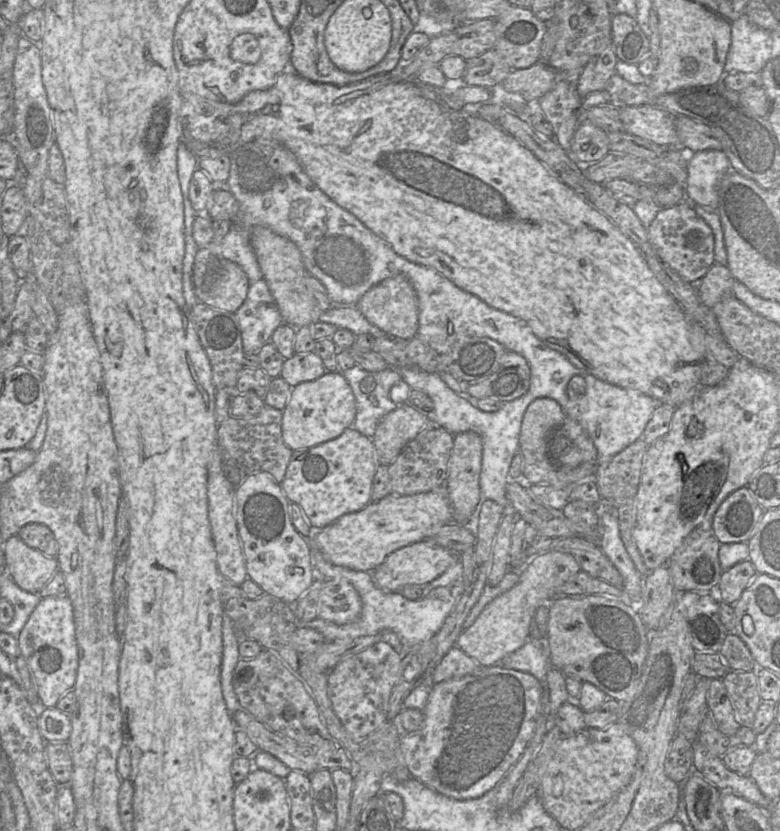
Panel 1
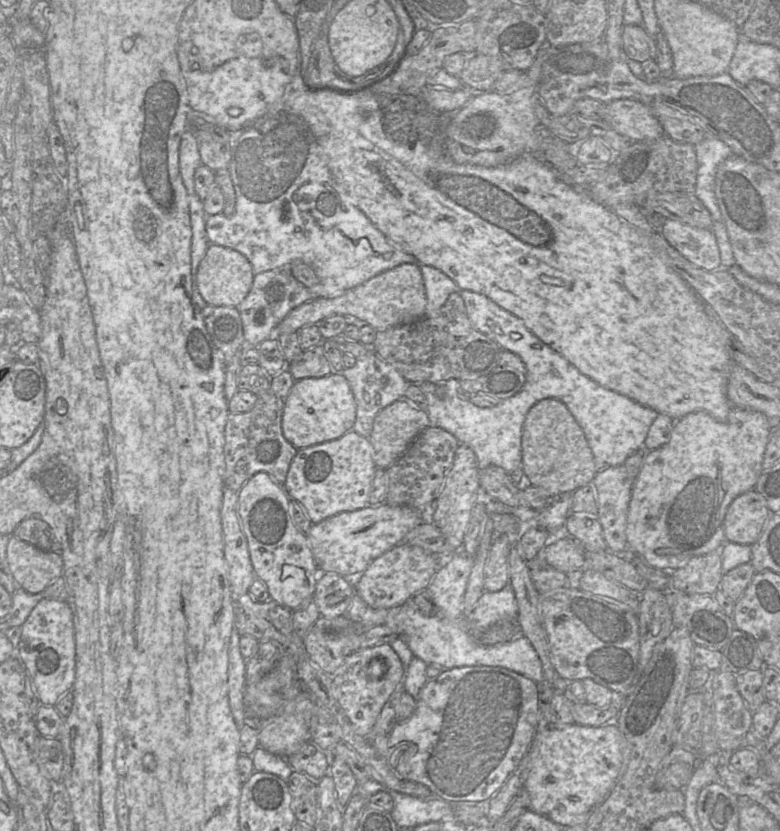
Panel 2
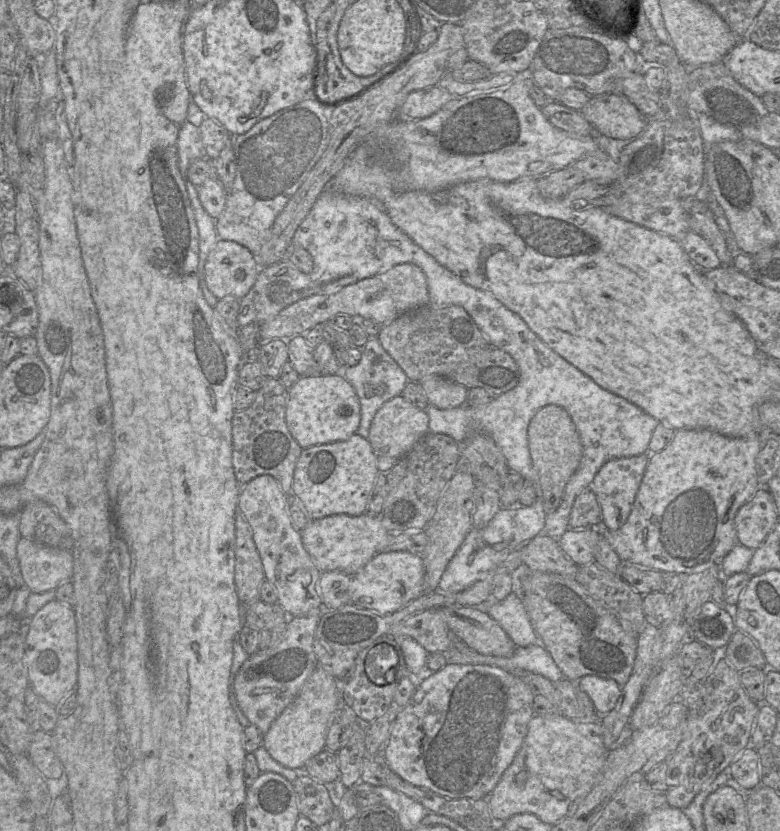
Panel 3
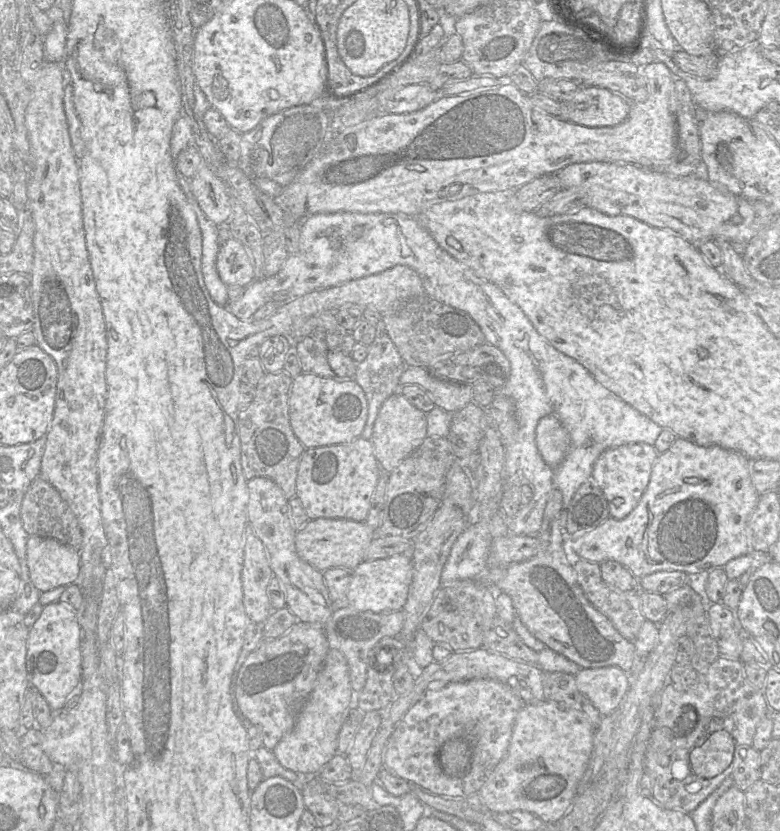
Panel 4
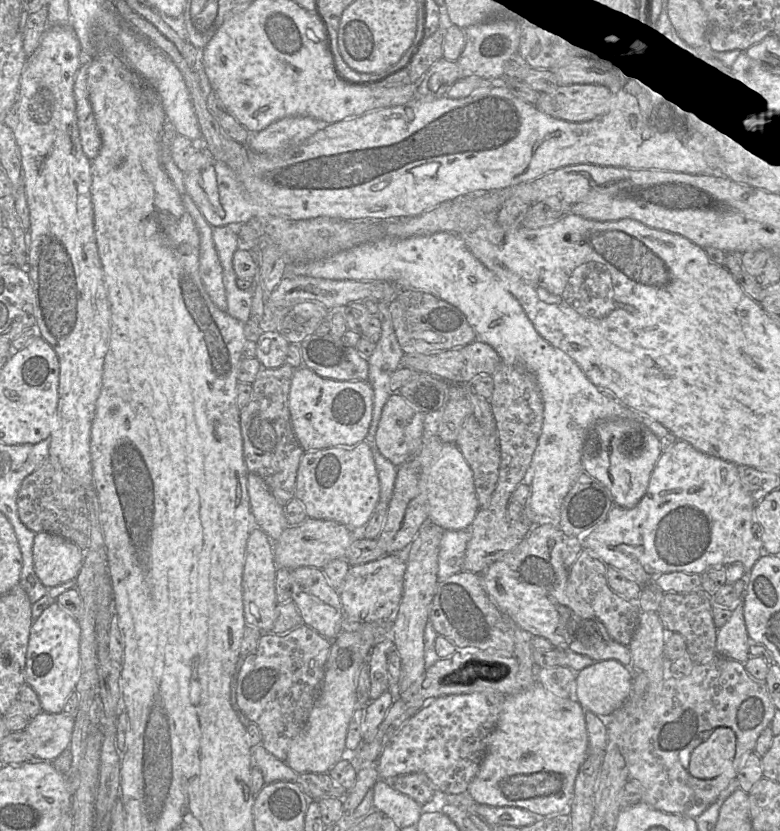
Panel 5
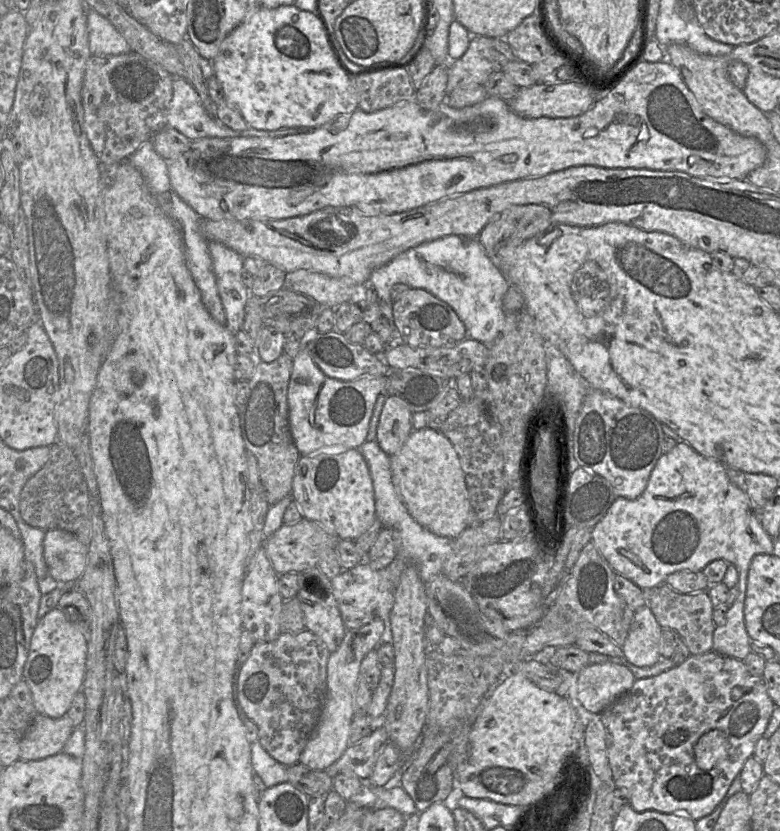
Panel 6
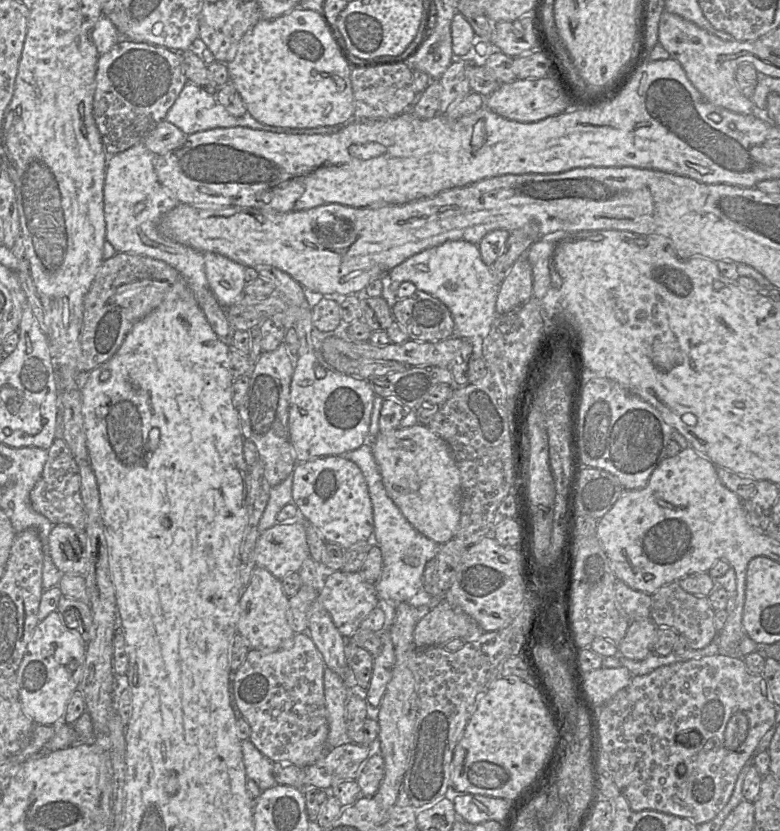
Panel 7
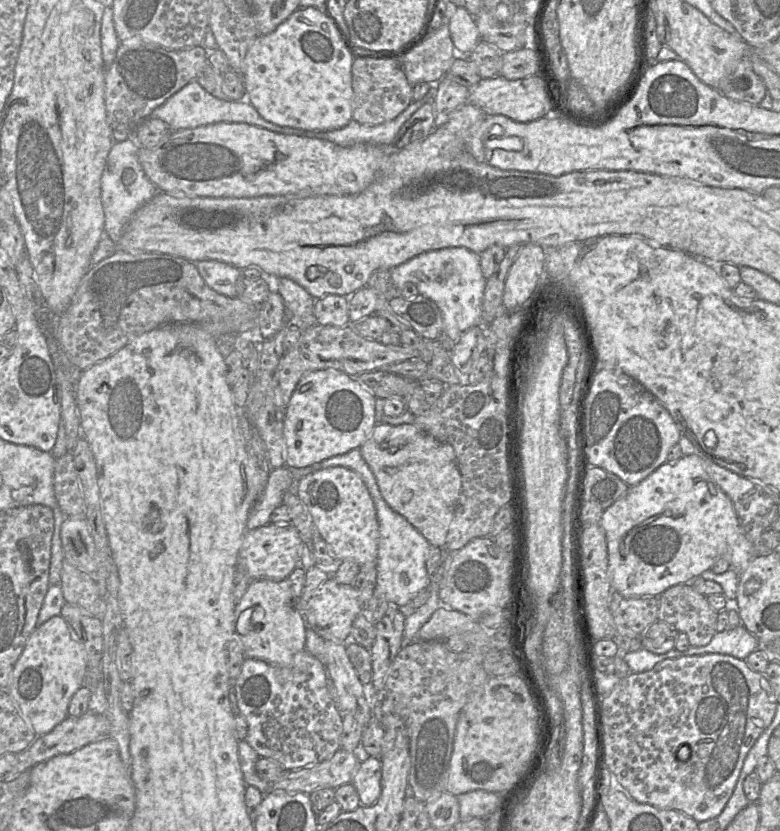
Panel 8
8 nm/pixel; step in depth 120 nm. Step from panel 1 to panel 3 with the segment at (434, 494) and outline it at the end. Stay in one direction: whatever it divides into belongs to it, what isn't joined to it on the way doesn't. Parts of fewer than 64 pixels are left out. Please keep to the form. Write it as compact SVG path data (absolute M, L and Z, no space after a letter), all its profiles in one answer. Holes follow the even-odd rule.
M368 512L359 516L337 514L310 520L301 531L303 545L320 572L341 571L349 576L360 571L381 551L387 544L389 535L381 517Z

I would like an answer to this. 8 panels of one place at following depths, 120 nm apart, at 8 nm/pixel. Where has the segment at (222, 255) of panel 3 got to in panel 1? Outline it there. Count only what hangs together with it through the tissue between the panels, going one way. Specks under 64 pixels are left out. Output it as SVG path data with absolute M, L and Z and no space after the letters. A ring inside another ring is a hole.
M224 257L210 261L202 284L195 288L199 300L211 307L236 312L244 303L250 287L242 268Z

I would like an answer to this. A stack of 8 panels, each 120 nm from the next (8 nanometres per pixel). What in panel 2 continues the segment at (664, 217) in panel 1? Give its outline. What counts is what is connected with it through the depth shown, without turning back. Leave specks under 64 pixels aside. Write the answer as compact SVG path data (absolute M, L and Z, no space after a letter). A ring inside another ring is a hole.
M665 219L660 233L684 258L706 271L721 268L720 252L716 237L710 229L698 229Z

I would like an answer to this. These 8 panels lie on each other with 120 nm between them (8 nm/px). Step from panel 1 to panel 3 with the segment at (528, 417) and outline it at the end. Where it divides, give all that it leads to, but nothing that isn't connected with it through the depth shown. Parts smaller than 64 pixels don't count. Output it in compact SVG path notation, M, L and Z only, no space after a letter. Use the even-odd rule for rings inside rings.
M549 404L540 408L532 417L527 436L531 460L542 492L544 511L549 514L559 507L566 484L579 466L583 451L580 435L569 413L561 406Z

